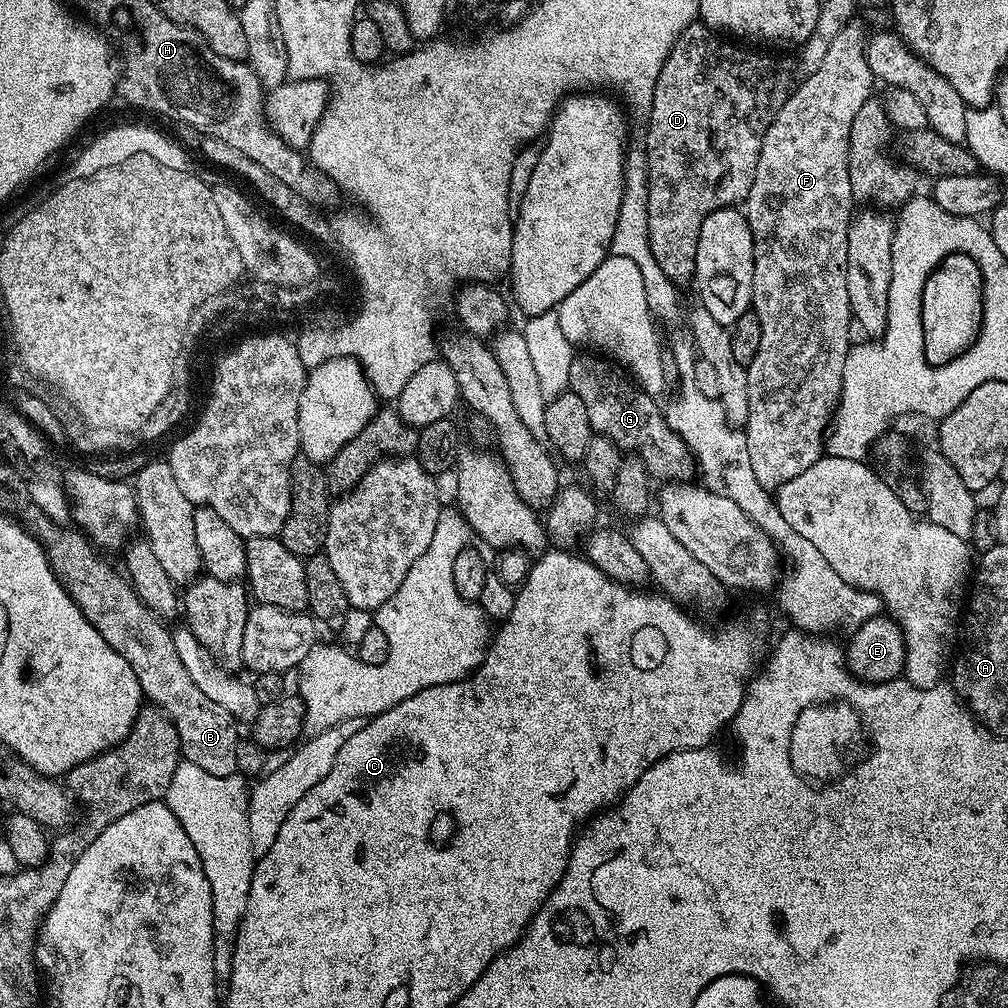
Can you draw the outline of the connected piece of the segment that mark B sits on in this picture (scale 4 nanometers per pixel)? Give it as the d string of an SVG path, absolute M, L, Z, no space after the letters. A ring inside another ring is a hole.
M24 502L20 516L28 531L48 553L53 570L90 626L94 626L94 630L98 630L98 634L110 642L112 649L130 662L140 683L141 693L147 699L149 696L156 703L153 705L172 721L180 735L183 759L194 762L202 770L218 777L233 775L240 741L239 723L232 713L207 698L194 684L175 649L173 633L164 629L167 627L140 601L131 583L121 573L120 577L92 550L93 545L85 535L51 520L38 505L31 502Z

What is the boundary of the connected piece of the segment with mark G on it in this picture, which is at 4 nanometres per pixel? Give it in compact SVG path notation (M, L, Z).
M580 354L575 357L570 366L569 389L578 398L582 398L586 406L586 418L590 422L593 433L612 440L621 450L634 450L635 455L640 456L648 475L653 481L658 482L688 482L693 479L694 455L688 448L687 442L672 428L671 423L660 413L657 401L639 387L633 386L627 379L619 376L619 371L611 372L608 369L609 361L596 354Z

